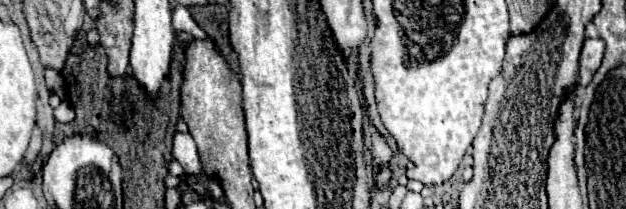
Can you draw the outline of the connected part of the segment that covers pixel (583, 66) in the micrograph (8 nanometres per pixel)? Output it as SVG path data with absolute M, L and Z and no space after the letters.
M601 38L585 40L585 44L581 48L581 56L579 56L579 80L577 82L581 86L587 86L591 82L593 74L597 72L597 68L601 66L603 50L605 50L605 42Z

